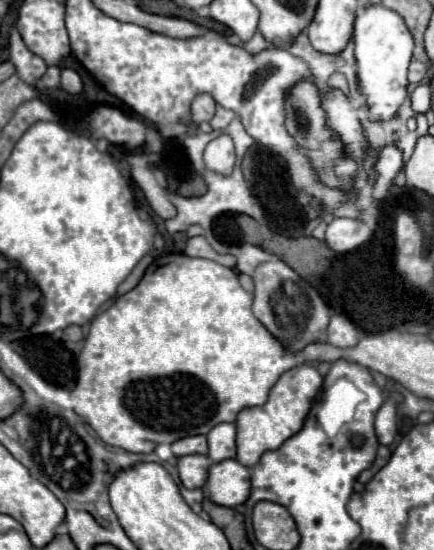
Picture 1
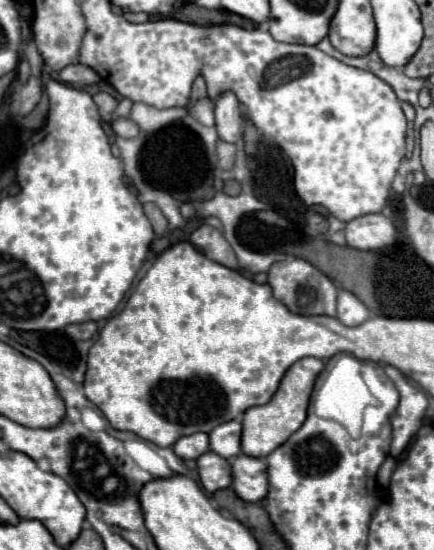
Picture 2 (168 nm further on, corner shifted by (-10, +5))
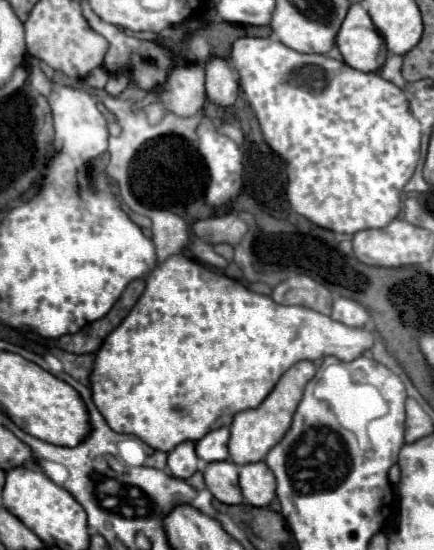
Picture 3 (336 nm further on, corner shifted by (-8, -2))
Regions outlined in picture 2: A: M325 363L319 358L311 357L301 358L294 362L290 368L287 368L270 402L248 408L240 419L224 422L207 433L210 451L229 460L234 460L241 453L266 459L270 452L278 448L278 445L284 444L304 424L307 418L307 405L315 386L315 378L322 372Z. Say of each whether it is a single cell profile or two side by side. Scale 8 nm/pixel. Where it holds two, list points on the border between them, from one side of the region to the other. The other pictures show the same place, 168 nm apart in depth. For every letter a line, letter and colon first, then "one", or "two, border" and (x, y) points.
A: two, border (240, 419), (239, 446), (241, 452)

